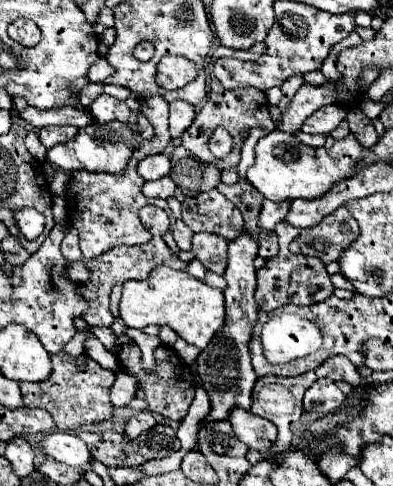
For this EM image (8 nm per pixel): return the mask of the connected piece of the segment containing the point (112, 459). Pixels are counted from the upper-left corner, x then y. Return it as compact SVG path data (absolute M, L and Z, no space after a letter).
M156 424L152 430L146 430L144 434L140 434L140 438L128 438L126 434L122 432L104 432L104 434L92 434L92 432L80 432L78 434L86 444L88 448L92 450L94 458L98 462L102 462L104 466L108 468L118 468L118 466L128 466L128 468L136 468L148 460L154 460L154 458L166 458L170 456L172 452L180 450L180 440L176 438L176 430L168 424Z

